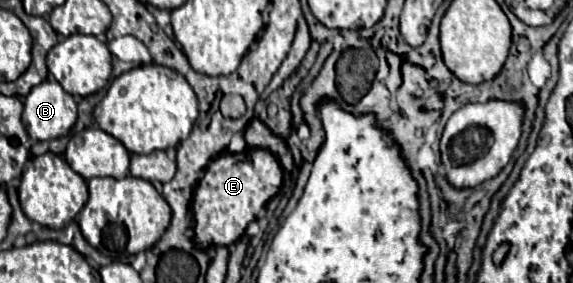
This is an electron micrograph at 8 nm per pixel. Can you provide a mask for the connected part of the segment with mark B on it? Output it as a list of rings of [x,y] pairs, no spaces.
[[[45,80],[25,98],[23,126],[33,140],[67,136],[77,120],[77,102],[59,82]]]

